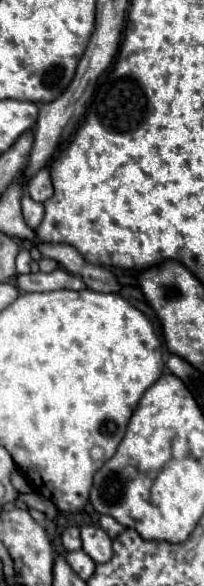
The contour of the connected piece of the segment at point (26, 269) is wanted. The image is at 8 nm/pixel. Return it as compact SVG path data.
M21 248L17 255L17 273L30 273L31 260L29 250Z

